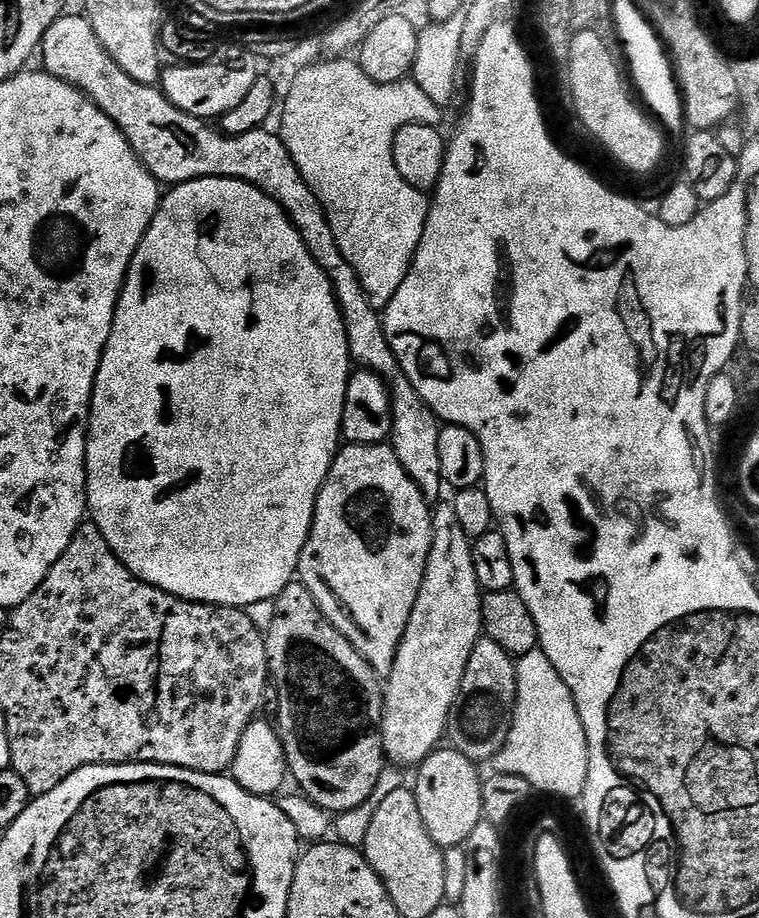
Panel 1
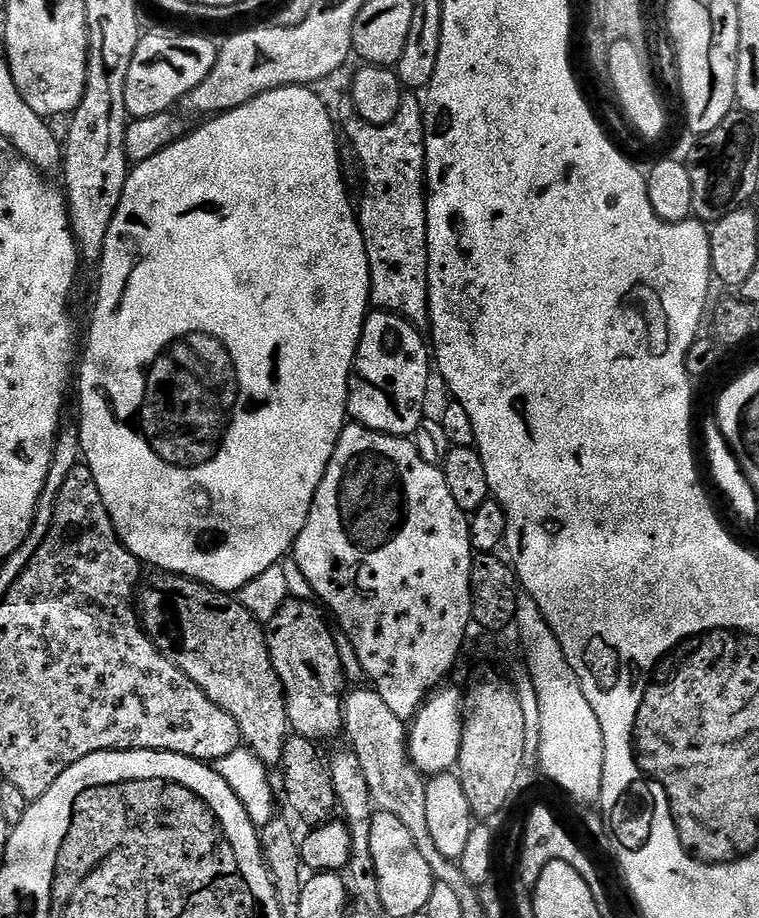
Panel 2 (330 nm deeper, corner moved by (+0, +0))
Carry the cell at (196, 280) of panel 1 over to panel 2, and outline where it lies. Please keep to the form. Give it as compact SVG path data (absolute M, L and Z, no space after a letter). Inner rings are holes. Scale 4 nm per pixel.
M296 84L284 88L272 89L258 94L252 101L221 112L205 119L201 128L193 127L183 140L166 146L148 161L137 163L128 173L128 181L122 194L122 202L118 202L118 210L114 214L114 222L110 222L110 230L106 234L104 253L100 255L98 271L100 271L100 289L96 292L96 309L92 312L92 325L88 328L88 345L83 345L82 359L78 364L78 388L80 384L80 451L83 463L88 465L94 474L94 482L98 482L98 494L102 494L102 502L116 527L116 535L134 554L141 565L153 564L153 569L164 574L188 576L208 588L229 594L239 593L246 582L258 578L270 566L281 563L293 551L302 526L306 526L306 518L310 514L310 506L322 478L326 474L326 466L338 446L338 438L346 426L348 415L348 376L352 373L352 363L360 345L360 335L364 329L370 311L372 295L372 279L368 255L364 245L364 235L360 229L357 209L354 200L348 197L348 188L340 177L340 148L336 145L338 128L334 123L333 113L324 105L324 100L311 87Z

